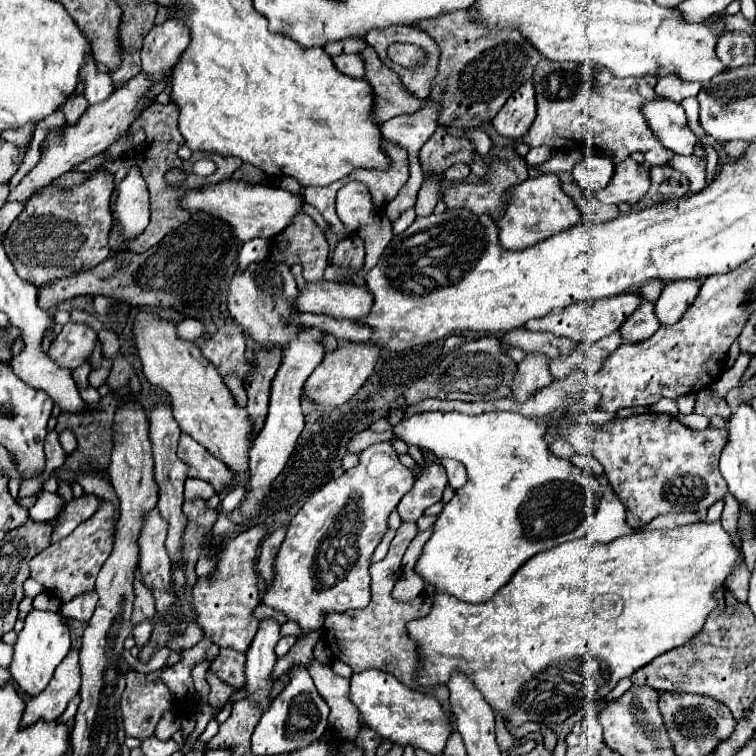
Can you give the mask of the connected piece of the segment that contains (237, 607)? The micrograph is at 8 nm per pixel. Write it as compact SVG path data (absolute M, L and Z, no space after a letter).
M253 527L225 544L217 569L207 577L199 579L193 589L193 607L197 611L197 623L203 627L205 637L211 637L219 647L233 647L245 653L255 637L259 621L251 617L255 605L261 601L257 591L255 561L259 557L259 543L265 537L265 529Z

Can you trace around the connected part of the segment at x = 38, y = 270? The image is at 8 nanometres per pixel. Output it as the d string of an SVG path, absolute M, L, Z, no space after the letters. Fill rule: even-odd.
M95 173L83 185L69 191L45 187L39 195L31 197L23 213L7 229L5 251L17 269L17 275L35 287L51 283L63 275L73 275L73 269L85 271L99 265L111 255L107 243L113 219L109 209L109 197L113 191L113 177L109 173ZM73 233L83 235L83 243L73 259ZM101 253L101 255L99 255Z

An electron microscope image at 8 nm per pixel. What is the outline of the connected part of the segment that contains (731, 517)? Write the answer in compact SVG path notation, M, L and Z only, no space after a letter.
M727 492L723 498L725 507L721 515L721 524L731 537L737 547L741 547L741 541L737 537L737 522L739 516L739 503L736 498Z

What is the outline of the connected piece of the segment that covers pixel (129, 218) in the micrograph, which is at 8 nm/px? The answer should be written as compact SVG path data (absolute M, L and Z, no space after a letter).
M137 167L119 185L115 215L127 237L141 233L149 223L149 191Z

